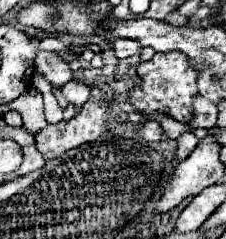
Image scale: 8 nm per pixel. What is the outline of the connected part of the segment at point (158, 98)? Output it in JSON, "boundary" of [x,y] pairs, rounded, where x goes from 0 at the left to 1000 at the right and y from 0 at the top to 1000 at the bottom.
{"boundary":[[[699,218],[664,259],[611,268],[619,351],[566,377],[566,427],[628,477],[735,477],[788,510],[841,510],[858,494],[850,410],[876,402],[876,293],[841,243],[805,218]]]}

